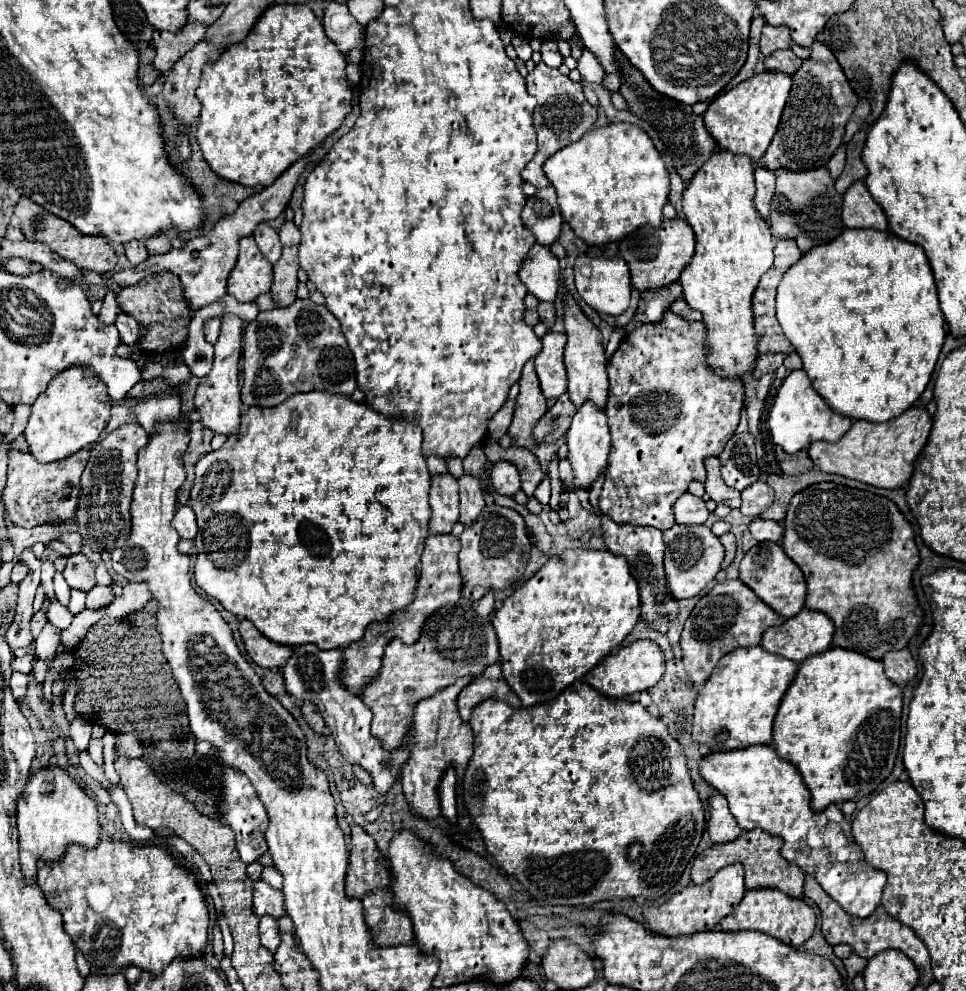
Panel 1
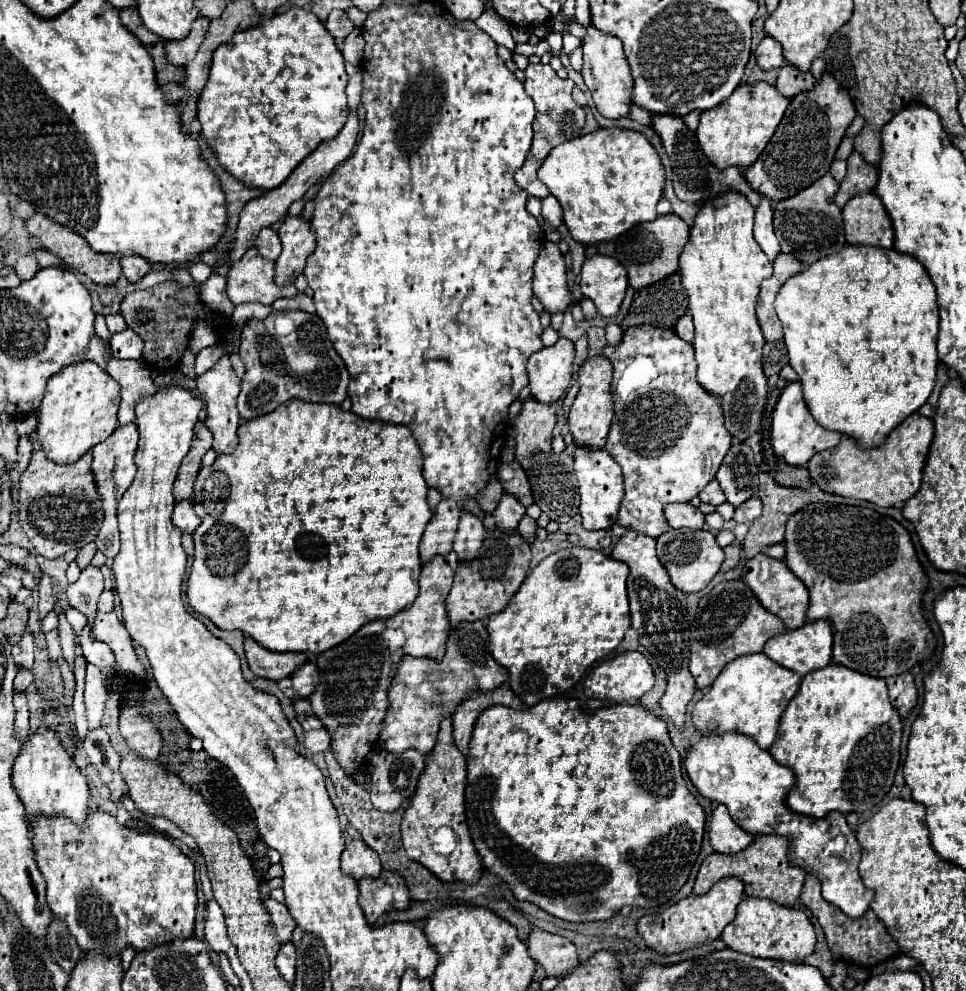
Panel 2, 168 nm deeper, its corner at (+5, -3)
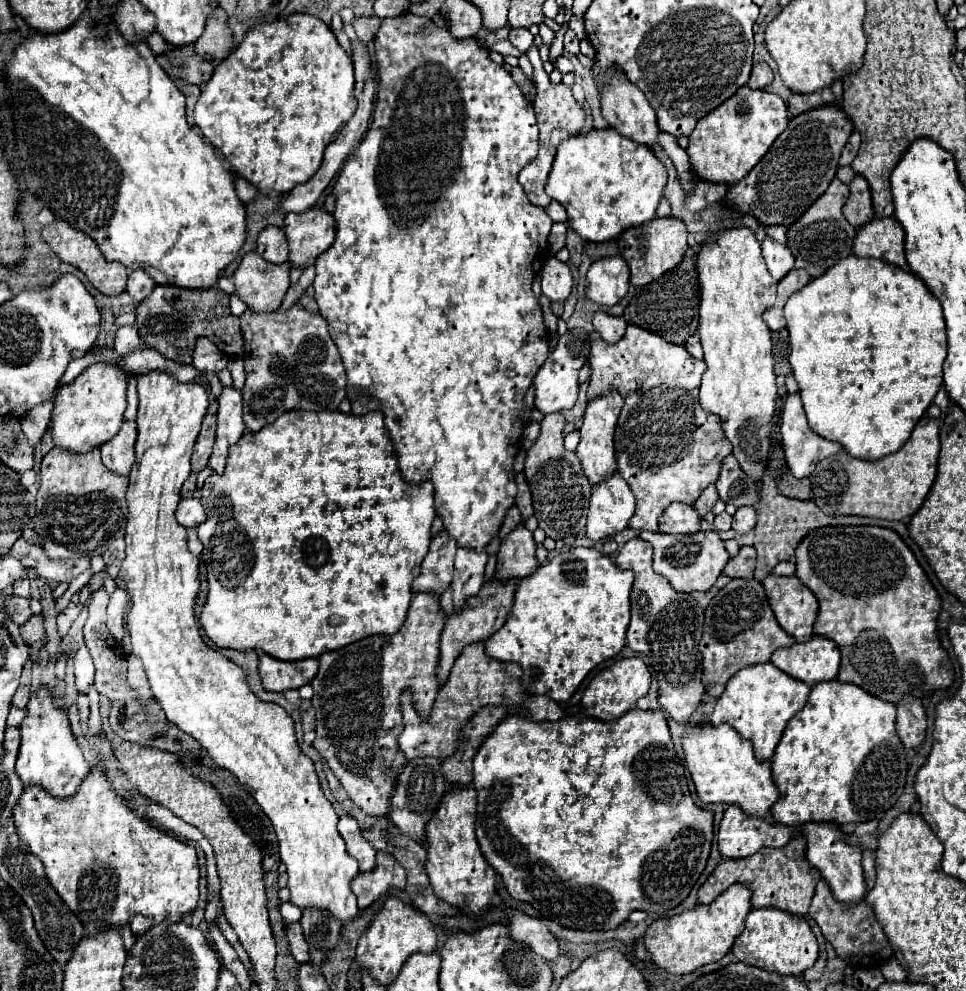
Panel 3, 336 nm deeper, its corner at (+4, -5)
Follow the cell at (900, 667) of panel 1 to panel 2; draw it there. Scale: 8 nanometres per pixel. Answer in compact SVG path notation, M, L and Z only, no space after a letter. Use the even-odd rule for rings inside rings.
M907 671L901 675L887 677L887 687L891 703L899 709L901 717L905 717L917 703L917 689L913 685L913 675Z

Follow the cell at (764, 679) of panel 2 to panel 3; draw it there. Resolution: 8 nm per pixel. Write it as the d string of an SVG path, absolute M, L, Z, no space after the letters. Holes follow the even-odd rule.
M772 663L744 667L744 671L738 671L728 681L724 695L718 699L708 721L712 725L732 725L742 737L754 743L754 755L758 761L770 761L788 721L806 705L810 689L812 687L808 687L806 683L800 683L790 675L784 675Z

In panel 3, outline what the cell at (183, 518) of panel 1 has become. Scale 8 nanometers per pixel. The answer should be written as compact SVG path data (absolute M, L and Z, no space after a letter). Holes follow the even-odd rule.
M190 497L190 499L182 499L176 511L176 519L182 527L190 529L190 527L198 527L200 523L204 523L206 513L202 507L202 501L198 497Z

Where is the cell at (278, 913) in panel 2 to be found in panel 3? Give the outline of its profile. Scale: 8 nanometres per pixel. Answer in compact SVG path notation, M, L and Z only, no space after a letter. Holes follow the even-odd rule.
M294 923L294 925L288 925L288 941L290 941L290 949L292 949L292 957L298 961L298 963L310 963L310 953L308 953L308 943L302 935L302 927L300 923Z

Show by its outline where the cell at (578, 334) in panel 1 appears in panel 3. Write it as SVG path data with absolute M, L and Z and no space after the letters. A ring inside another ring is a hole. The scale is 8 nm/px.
M616 391L590 401L588 407L586 407L586 415L584 415L584 421L582 421L582 427L580 427L582 441L580 441L578 449L576 449L576 455L578 455L580 463L582 463L584 475L588 477L588 481L592 485L598 485L600 481L604 481L604 479L608 479L608 477L612 477L616 473L614 429L616 429L620 409L622 409L622 395L616 393Z

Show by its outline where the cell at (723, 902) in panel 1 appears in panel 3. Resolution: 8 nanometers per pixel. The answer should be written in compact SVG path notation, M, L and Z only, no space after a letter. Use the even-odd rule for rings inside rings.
M736 883L710 905L696 905L680 915L656 919L644 935L644 945L650 951L652 961L672 975L688 975L702 965L720 961L732 949L740 931L744 931L746 915L752 909L750 897L752 891L742 883Z

